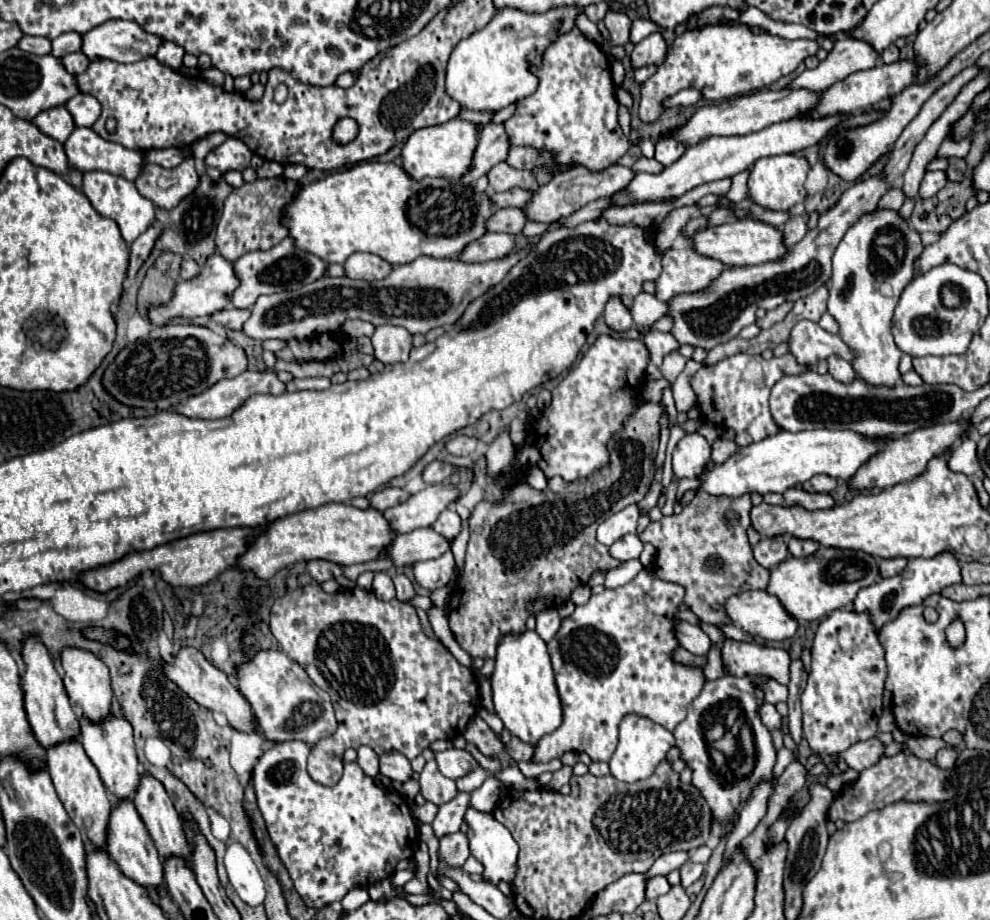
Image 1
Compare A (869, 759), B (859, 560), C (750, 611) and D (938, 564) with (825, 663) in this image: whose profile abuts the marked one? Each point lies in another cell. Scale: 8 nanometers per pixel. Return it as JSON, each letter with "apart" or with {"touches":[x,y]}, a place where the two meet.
{"A":{"touches":[854,744]},"B":{"touches":[834,610]},"C":"apart","D":{"touches":[866,613]}}

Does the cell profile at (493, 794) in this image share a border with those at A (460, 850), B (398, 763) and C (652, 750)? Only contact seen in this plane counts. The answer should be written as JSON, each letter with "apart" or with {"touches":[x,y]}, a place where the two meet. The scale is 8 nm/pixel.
{"A":"apart","B":"apart","C":"apart"}

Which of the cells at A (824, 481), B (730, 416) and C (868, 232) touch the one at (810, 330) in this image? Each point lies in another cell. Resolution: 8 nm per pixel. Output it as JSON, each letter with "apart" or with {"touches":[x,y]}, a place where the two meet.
{"A":"apart","B":{"touches":[796,360]},"C":{"touches":[847,346]}}

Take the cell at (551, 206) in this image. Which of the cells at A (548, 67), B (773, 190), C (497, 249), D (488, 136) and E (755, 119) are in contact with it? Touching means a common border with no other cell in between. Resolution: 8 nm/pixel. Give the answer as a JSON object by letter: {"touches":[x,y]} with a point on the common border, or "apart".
{"A":{"touches":[593,171]},"B":"apart","C":"apart","D":"apart","E":"apart"}

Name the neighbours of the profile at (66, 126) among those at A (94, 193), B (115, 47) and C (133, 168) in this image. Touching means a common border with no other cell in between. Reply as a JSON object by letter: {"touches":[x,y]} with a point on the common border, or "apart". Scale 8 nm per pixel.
{"A":"apart","B":"apart","C":{"touches":[70,134]}}

